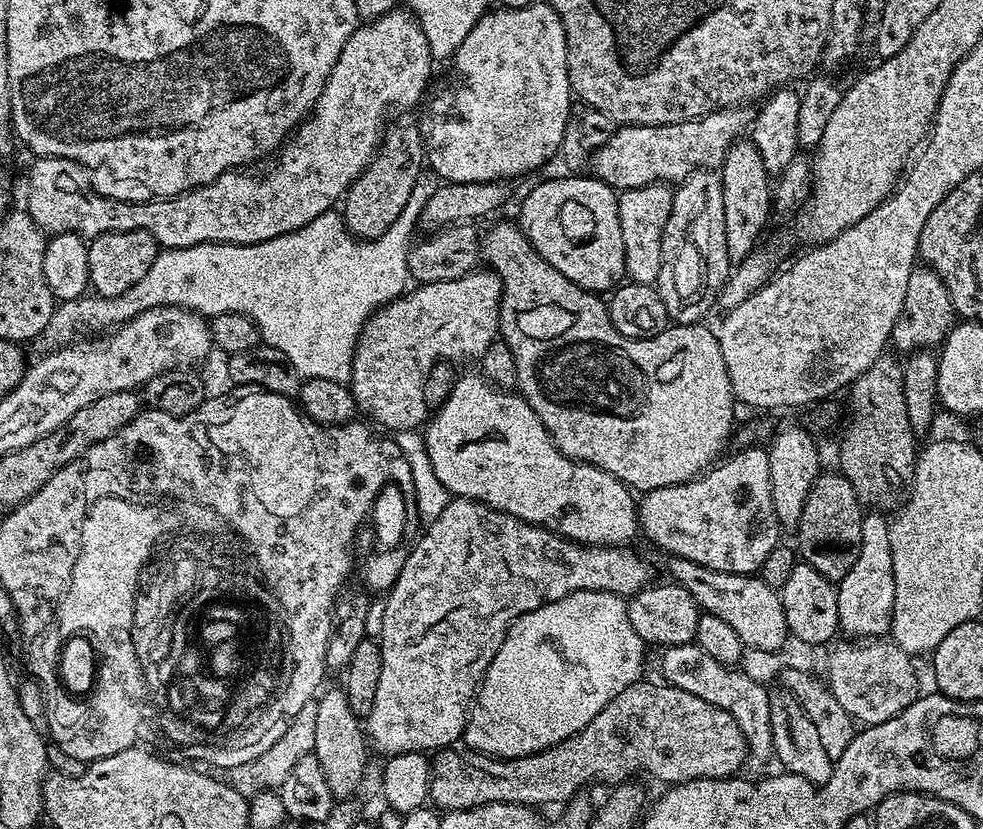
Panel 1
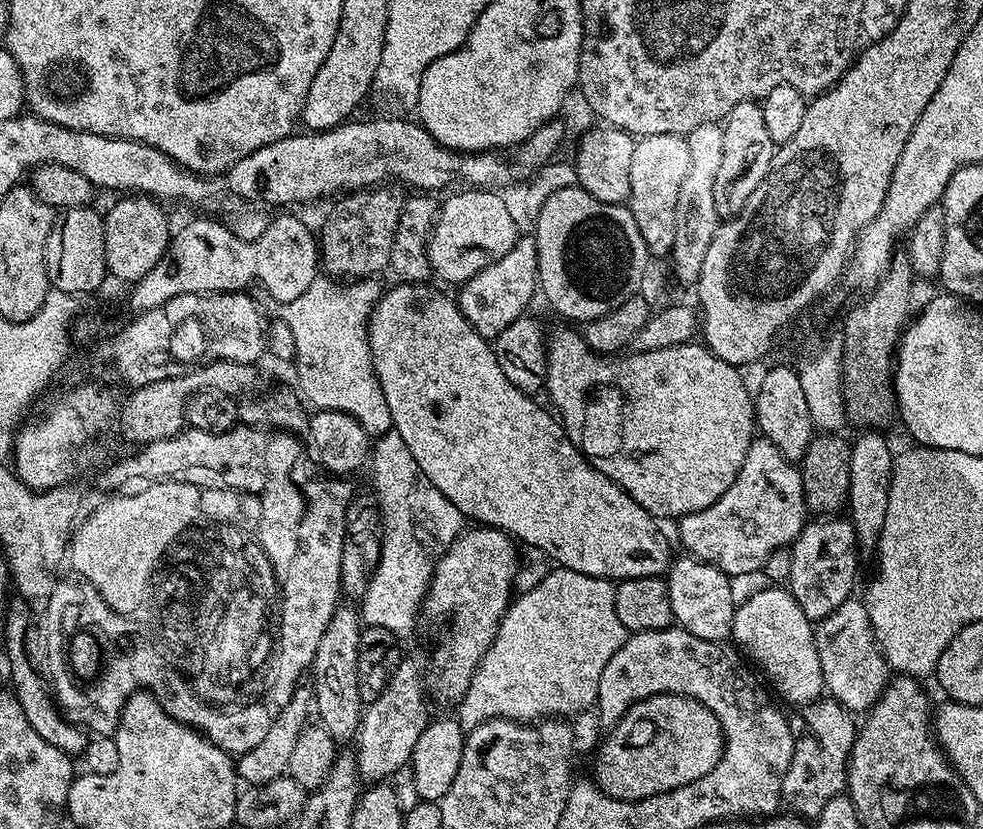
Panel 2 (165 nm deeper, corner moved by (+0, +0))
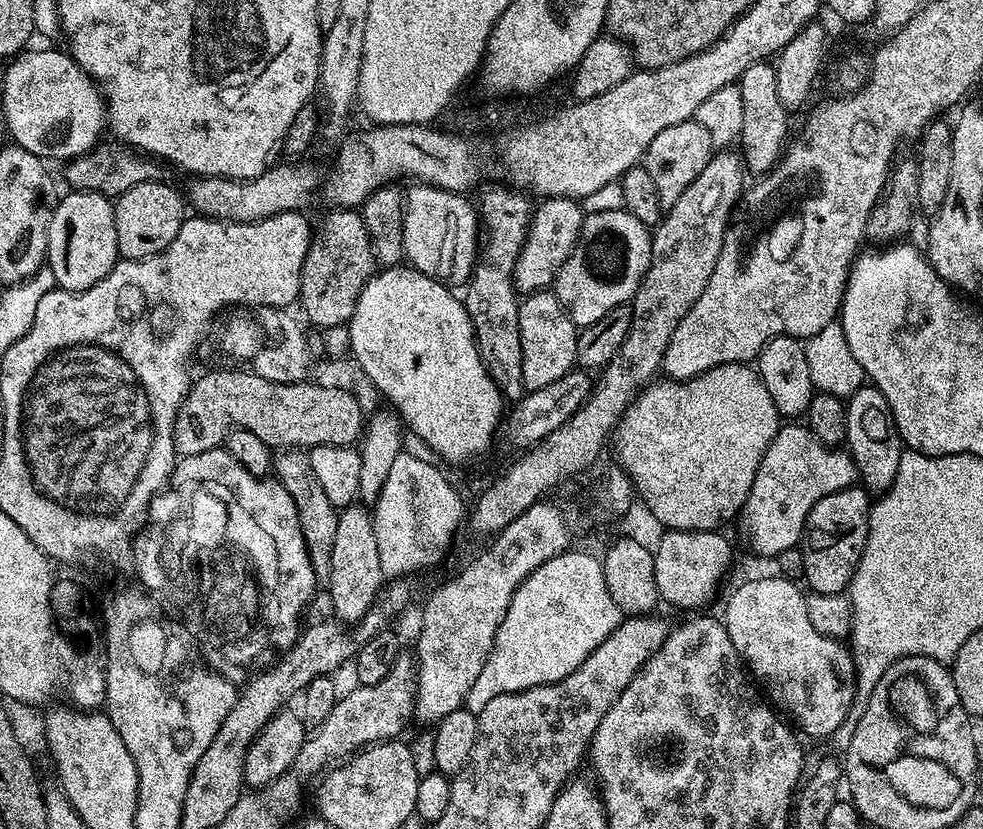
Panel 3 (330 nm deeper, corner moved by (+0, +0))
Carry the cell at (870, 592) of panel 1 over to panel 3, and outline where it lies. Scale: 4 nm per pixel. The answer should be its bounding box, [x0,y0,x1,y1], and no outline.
[846,386,902,494]

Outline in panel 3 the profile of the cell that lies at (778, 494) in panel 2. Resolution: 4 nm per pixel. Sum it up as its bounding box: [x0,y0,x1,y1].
[738,423,857,558]

